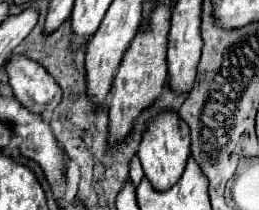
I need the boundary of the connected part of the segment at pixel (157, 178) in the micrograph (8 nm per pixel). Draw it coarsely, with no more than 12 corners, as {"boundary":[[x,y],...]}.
{"boundary":[[175,111],[147,123],[137,151],[155,189],[181,177],[189,125]]}

